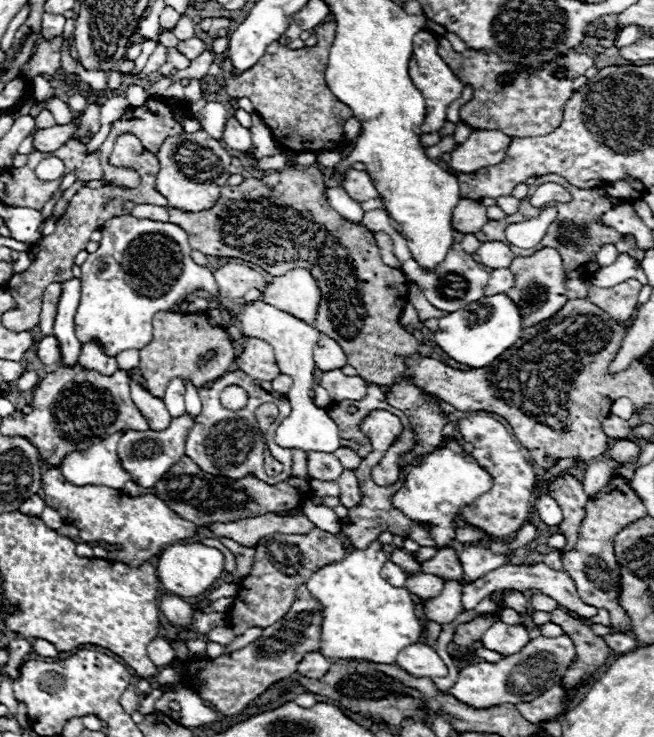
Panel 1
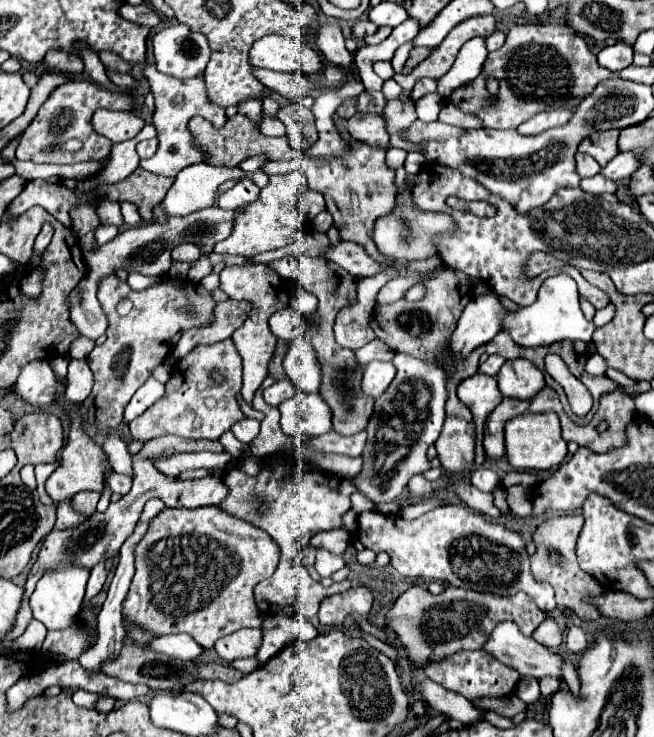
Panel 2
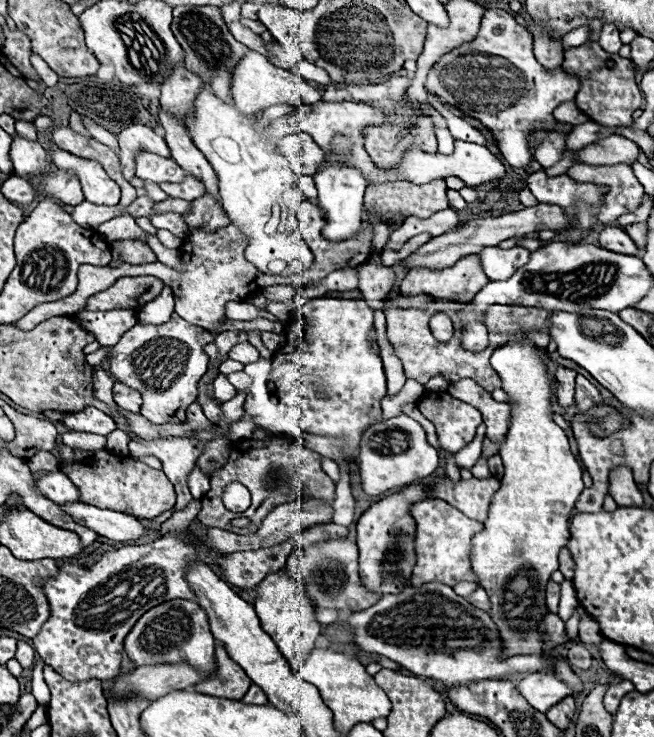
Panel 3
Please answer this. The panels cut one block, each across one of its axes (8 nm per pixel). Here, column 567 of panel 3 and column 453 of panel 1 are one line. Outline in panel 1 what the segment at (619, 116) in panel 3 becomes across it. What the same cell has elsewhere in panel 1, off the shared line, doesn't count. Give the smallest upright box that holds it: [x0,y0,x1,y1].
[440,38,594,136]

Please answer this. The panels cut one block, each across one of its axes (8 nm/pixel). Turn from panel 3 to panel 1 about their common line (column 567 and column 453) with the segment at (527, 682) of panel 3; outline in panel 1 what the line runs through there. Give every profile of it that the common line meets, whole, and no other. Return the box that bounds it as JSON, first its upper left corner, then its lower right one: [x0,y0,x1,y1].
[450,634,574,708]

